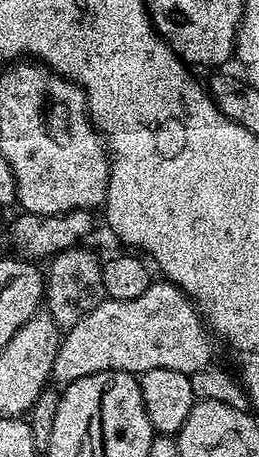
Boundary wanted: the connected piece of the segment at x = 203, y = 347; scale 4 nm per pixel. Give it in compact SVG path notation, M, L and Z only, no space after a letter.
M153 281L142 297L134 297L134 301L105 298L94 310L86 313L78 325L67 328L54 357L51 378L57 384L67 385L99 371L128 371L140 377L150 369L170 369L191 376L192 372L201 371L213 362L211 338L213 336L202 322L196 304L179 287L167 281Z

